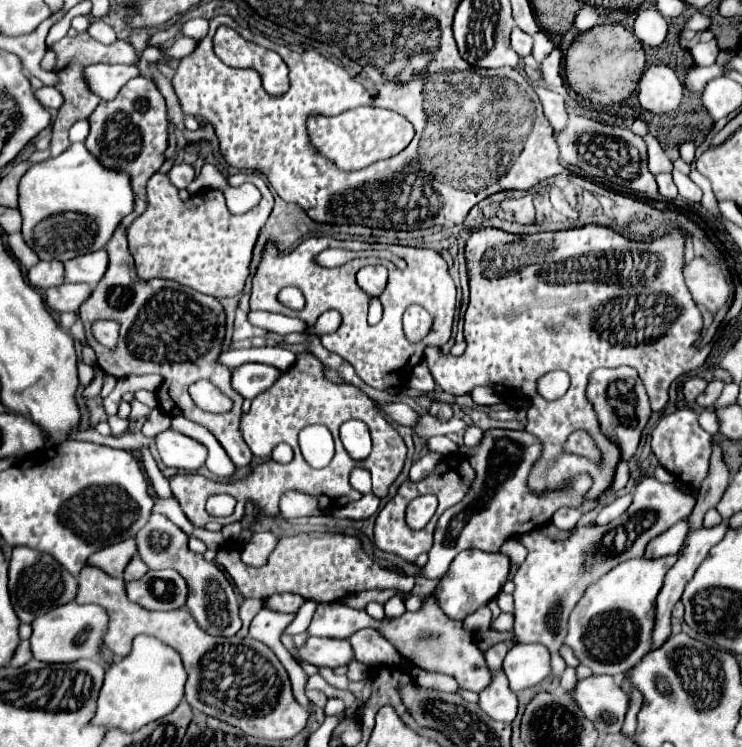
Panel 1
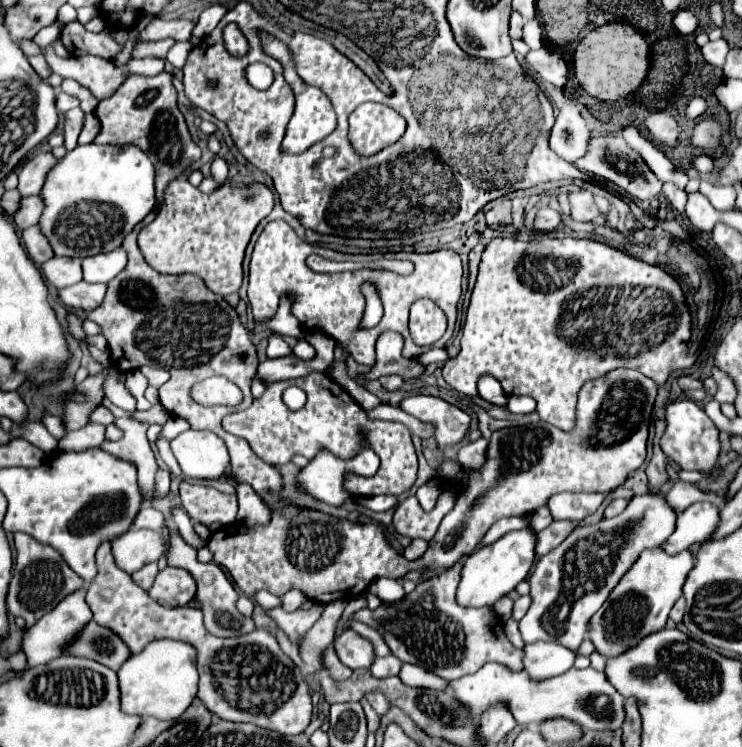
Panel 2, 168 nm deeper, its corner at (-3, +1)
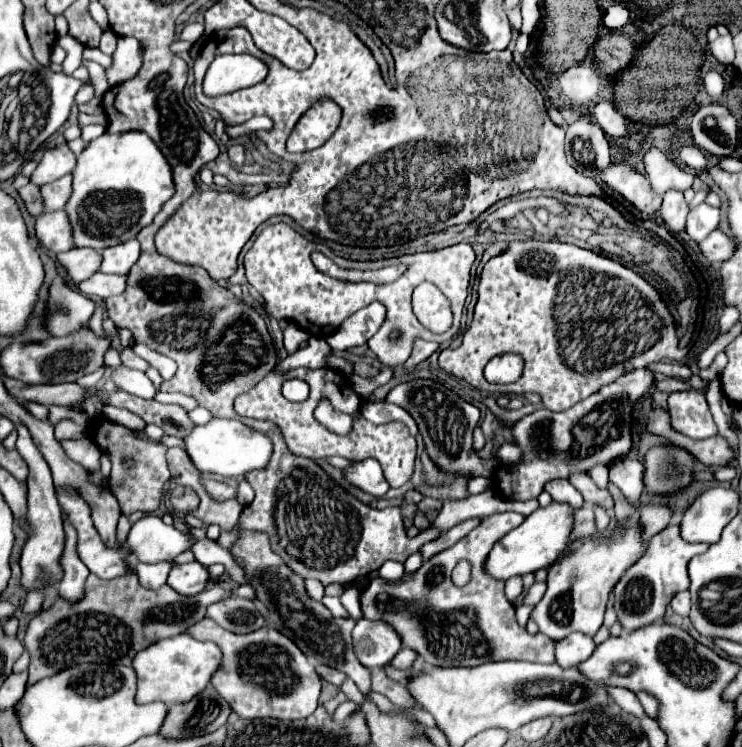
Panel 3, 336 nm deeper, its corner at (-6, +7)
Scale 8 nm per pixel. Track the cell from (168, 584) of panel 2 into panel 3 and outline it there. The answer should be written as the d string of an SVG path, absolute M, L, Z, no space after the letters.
M187 562L187 564L173 566L169 572L169 580L167 580L167 584L183 596L193 596L193 594L203 592L207 582L209 582L209 572L199 562Z

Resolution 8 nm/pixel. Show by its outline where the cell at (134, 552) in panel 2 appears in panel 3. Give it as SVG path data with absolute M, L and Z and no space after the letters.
M143 516L129 532L127 546L139 562L171 562L185 550L191 550L195 536L167 526L159 516Z

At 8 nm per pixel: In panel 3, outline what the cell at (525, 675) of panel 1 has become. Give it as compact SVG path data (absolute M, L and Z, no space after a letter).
M575 632L575 634L567 636L565 640L557 642L555 658L557 658L559 666L571 668L571 666L579 664L579 660L587 660L595 652L595 648L597 648L597 644L593 642L593 636Z

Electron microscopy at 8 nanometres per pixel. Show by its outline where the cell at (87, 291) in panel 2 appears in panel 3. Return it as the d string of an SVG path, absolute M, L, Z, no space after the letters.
M97 272L95 276L91 276L89 280L79 284L79 292L83 292L89 298L107 300L107 298L111 298L115 294L123 294L125 286L127 286L127 276Z

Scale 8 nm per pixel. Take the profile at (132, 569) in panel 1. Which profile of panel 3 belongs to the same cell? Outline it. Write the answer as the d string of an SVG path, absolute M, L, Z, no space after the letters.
M157 562L157 564L137 564L137 578L143 588L157 590L167 582L167 574L171 570L169 562Z

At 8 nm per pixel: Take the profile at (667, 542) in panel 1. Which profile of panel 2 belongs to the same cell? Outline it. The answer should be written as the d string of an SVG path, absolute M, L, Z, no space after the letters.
M696 502L678 514L674 534L662 544L666 554L678 554L694 542L704 542L718 522L718 508L708 502Z

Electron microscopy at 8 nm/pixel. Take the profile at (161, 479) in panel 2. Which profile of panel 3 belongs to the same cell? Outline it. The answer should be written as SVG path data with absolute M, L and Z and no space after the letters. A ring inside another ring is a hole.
M103 416L93 418L91 422L91 430L89 430L93 442L109 456L113 470L111 470L111 484L113 490L111 494L119 500L121 512L123 514L133 514L137 510L149 514L153 510L157 510L161 496L163 496L163 486L169 480L169 468L167 468L167 460L165 460L165 450L167 446L163 444L155 444L155 442L147 442L137 438L129 428L119 426ZM123 456L131 456L135 460L135 468L123 468Z

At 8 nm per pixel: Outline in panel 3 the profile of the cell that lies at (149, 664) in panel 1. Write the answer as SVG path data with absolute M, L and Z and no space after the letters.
M179 634L173 638L159 640L157 644L145 648L139 652L133 660L133 668L139 676L137 684L137 696L139 704L147 702L165 702L165 704L179 704L187 702L199 692L205 690L205 686L211 682L211 676L221 664L221 650L213 642L201 642L195 640L191 634Z

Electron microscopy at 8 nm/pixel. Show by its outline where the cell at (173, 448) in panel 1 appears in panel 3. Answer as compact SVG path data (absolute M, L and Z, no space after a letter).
M215 418L203 426L195 426L195 432L191 432L191 436L187 436L185 440L185 448L193 464L201 472L219 474L225 478L245 478L245 474L253 470L265 470L273 454L273 444L265 432L253 430L239 420L223 418Z

